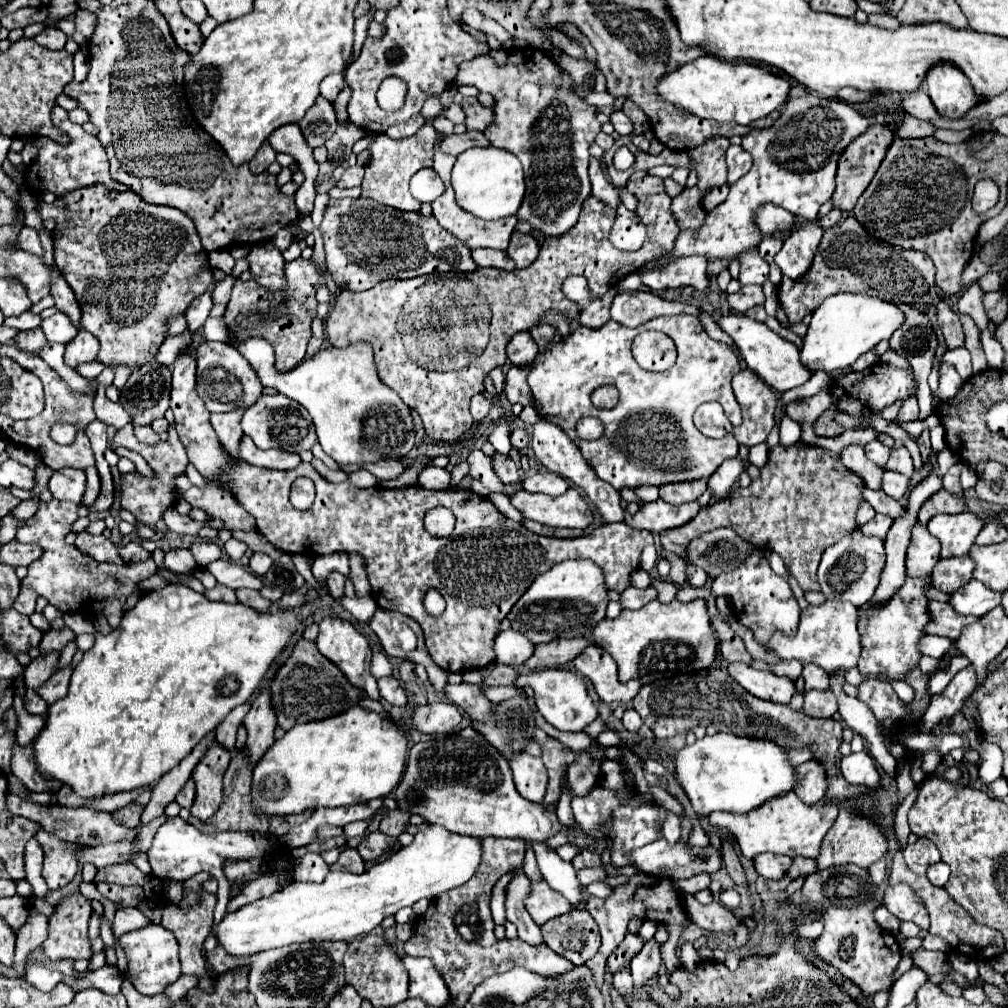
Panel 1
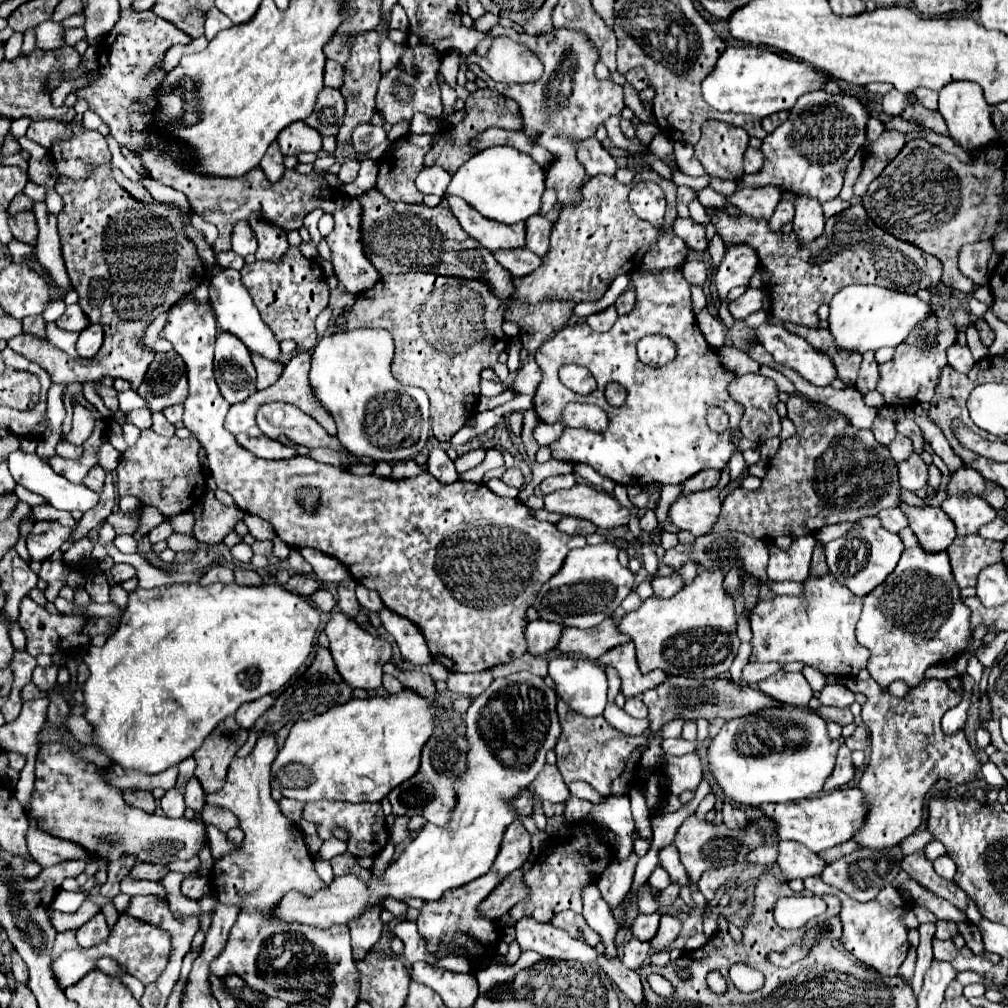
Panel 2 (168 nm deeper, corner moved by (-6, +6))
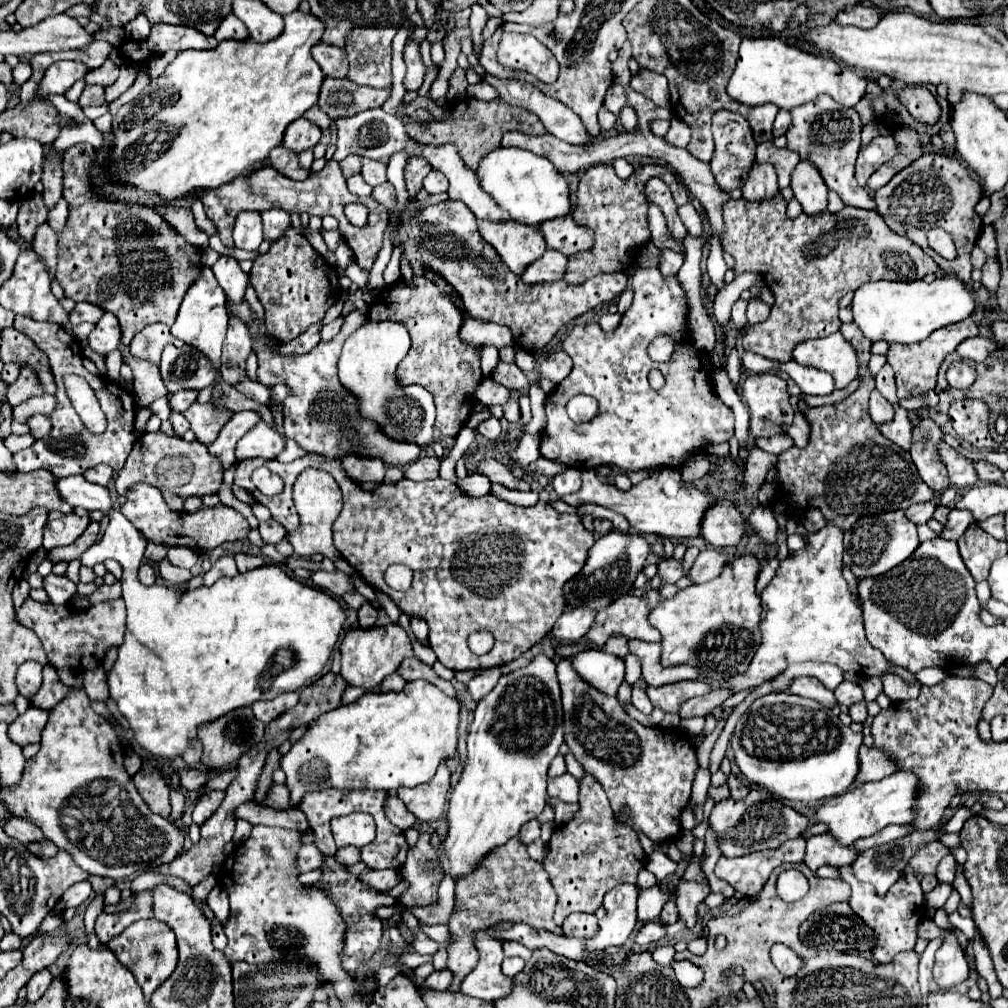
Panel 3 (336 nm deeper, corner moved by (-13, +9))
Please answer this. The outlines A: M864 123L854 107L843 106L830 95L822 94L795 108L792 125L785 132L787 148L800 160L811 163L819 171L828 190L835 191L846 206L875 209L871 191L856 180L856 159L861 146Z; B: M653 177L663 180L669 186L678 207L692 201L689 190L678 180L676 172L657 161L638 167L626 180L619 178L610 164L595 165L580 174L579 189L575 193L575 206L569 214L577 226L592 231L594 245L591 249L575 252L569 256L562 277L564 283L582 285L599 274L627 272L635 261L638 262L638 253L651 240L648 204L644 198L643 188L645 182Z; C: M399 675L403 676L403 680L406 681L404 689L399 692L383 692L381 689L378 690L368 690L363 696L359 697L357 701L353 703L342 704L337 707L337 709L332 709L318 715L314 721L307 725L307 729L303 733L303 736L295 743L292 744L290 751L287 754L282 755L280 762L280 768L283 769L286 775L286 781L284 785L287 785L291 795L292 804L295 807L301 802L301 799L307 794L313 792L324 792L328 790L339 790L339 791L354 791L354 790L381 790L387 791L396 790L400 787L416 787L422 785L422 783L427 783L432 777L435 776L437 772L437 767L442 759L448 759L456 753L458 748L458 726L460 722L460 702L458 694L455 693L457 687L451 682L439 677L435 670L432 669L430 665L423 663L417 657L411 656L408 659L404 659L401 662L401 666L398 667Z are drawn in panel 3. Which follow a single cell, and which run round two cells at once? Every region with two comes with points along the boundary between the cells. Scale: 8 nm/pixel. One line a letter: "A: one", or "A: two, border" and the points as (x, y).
A: one
B: one
C: two, border (406, 682), (416, 679), (427, 680), (449, 696), (457, 697)

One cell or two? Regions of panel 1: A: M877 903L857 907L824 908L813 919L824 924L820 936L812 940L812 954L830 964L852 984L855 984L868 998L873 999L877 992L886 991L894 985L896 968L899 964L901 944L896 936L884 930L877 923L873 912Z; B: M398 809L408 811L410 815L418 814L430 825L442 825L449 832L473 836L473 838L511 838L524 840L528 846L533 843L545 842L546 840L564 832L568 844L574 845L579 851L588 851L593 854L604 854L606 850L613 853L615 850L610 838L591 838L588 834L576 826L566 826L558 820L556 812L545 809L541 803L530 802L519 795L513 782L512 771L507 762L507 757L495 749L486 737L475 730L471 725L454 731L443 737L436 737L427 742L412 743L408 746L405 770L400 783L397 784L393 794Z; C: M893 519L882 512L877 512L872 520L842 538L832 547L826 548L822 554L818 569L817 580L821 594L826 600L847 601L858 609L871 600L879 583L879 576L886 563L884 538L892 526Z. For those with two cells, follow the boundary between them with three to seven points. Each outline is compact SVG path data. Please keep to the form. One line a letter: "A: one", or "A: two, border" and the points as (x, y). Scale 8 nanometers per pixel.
A: one
B: one
C: two, border (858, 529), (866, 535), (877, 536), (882, 539)

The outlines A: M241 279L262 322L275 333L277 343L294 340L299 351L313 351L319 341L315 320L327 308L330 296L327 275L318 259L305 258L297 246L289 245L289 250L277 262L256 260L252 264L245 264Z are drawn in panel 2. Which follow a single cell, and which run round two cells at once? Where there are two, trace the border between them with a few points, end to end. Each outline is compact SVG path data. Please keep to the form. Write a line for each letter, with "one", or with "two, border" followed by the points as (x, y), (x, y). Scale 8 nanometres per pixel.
A: one

